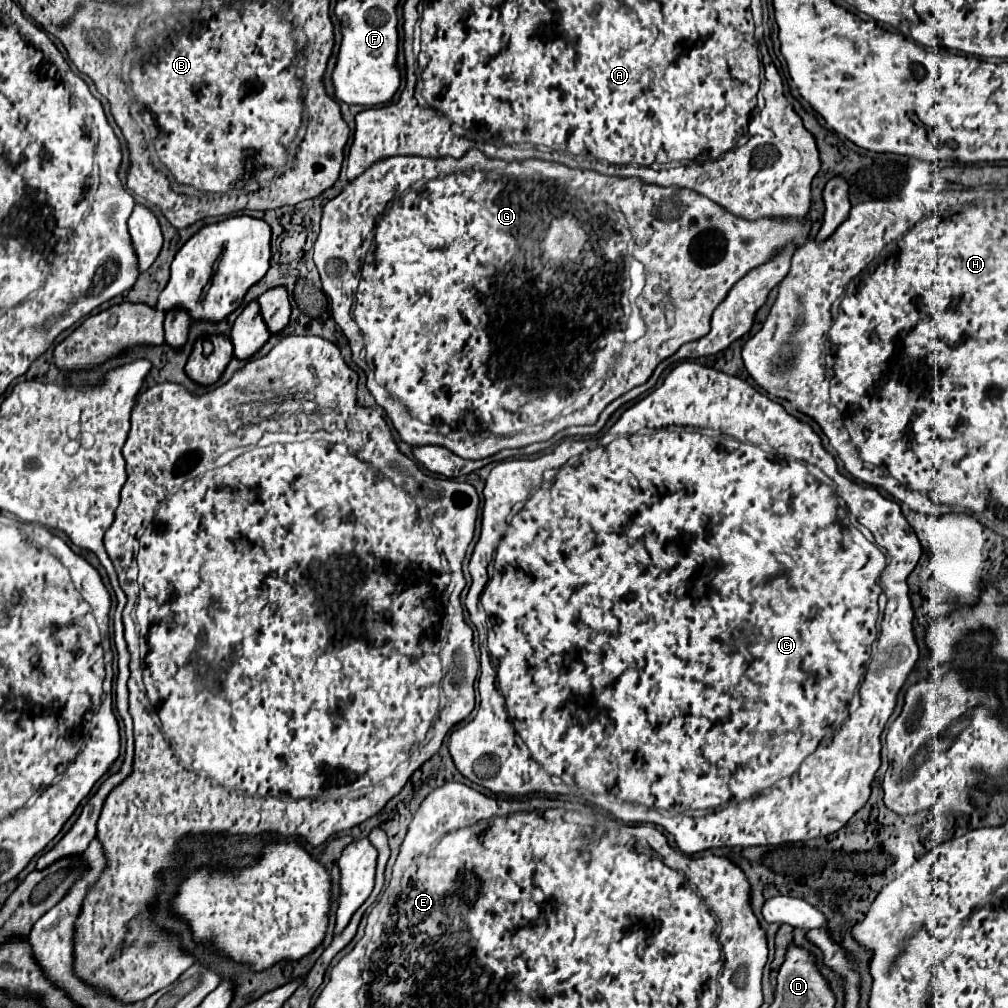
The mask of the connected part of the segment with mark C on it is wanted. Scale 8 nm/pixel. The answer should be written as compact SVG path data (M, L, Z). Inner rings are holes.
M685 360L685 362L681 362L681 364L677 364L677 366L675 366L675 368L673 368L673 370L671 370L671 372L669 372L669 376L667 376L667 378L665 378L665 380L663 380L663 384L661 384L661 386L659 386L659 388L655 388L655 390L653 390L653 392L651 392L651 394L647 394L647 396L645 396L645 398L641 398L641 400L639 400L639 402L635 402L635 404L633 404L633 406L631 406L631 408L627 408L627 410L625 410L625 412L623 412L623 414L621 414L621 418L619 418L619 420L617 420L617 422L615 422L615 424L613 424L613 426L611 426L611 428L610 428L610 429L609 429L609 430L607 430L607 431L606 431L606 432L604 432L604 433L602 433L602 434L601 434L601 435L599 435L599 436L598 436L598 437L597 437L597 438L593 438L593 439L590 439L590 440L594 440L594 441L595 441L595 442L593 442L593 441L592 441L592 442L591 442L591 444L589 444L589 440L587 440L587 439L585 439L585 440L577 440L577 442L569 442L569 440L565 440L565 442L561 442L561 444L559 444L559 446L557 446L557 448L555 448L555 450L553 450L553 452L549 452L549 454L543 454L543 456L539 456L539 458L535 458L535 460L529 460L529 458L527 458L527 460L503 460L503 462L501 462L501 464L497 464L497 466L495 466L495 468L493 468L493 470L491 470L491 474L489 474L489 476L487 476L487 484L485 484L485 490L483 490L483 494L485 494L485 506L483 506L483 526L481 526L481 538L479 538L479 542L477 542L477 544L475 544L475 550L473 550L473 554L471 554L471 560L469 560L469 574L471 574L471 580L473 580L473 582L471 582L471 588L469 588L469 592L467 592L467 598L465 598L465 608L467 608L467 610L469 610L469 618L471 618L471 622L473 622L473 624L475 624L475 626L477 626L477 630L479 630L479 636L481 636L481 642L483 642L483 640L485 640L485 612L487 612L487 628L489 628L489 653L487 653L487 652L486 652L486 651L485 651L485 650L486 650L486 647L485 647L485 646L480 646L480 648L483 648L483 649L480 649L480 650L481 650L481 656L480 656L480 676L479 676L479 698L481 698L481 702L479 702L479 710L477 710L477 716L475 716L475 718L473 718L473 720L471 720L471 722L467 722L467 724L463 724L463 726L461 726L461 728L457 728L457 730L455 730L455 732L453 732L453 734L451 734L451 738L449 738L449 752L451 752L451 756L453 756L453 762L455 762L455 766L457 766L457 770L459 770L459 772L461 772L461 774L463 774L463 776L465 776L465 778L469 778L469 780L471 780L471 782L475 782L475 784L479 784L479 786L483 786L483 788L487 788L487 790L491 790L491 792L493 792L493 794L505 794L505 796L531 796L531 794L557 794L557 795L558 795L558 794L559 794L559 795L570 795L570 794L581 794L581 796L585 796L585 791L586 791L586 792L589 792L589 802L593 802L593 804L595 804L595 805L597 805L597 806L598 806L598 807L601 807L601 808L603 808L603 809L604 809L604 810L606 810L606 811L607 811L607 812L611 812L611 815L612 815L612 816L613 816L613 817L615 817L615 818L616 818L616 819L619 819L619 820L621 820L621 821L623 821L623 822L624 822L624 823L630 823L630 824L634 824L634 823L636 823L636 822L637 822L637 823L648 823L648 822L651 822L651 823L654 823L654 824L659 824L659 826L663 826L663 828L665 828L665 830L667 830L667 832L669 832L669 834L673 834L673 838L675 838L675 842L677 842L677 846L679 846L679 850L681 850L681 852L685 852L685 854L695 854L695 852L701 852L701 850L707 850L707 848L717 848L717 846L769 846L769 844L773 844L773 846L777 846L777 844L783 844L783 842L799 842L799 840L811 840L811 838L817 838L817 836L829 836L829 834L833 834L833 832L837 832L837 830L839 830L839 828L841 828L841 826L843 826L843 824L845 824L845 822L847 822L847 820L849 820L849 818L851 818L851 816L853 816L853 814L855 814L855 812L857 812L857 810L859 810L859 808L861 808L861 806L863 806L863 804L865 804L865 802L867 802L867 800L869 800L869 796L871 796L871 782L873 782L873 780L875 780L875 774L877 774L877 770L879 770L879 766L881 766L881 756L879 756L879 752L881 752L881 742L879 742L879 736L881 736L881 732L883 732L883 728L885 728L885 722L887 722L887 720L889 720L889 716L891 716L891 714L893 714L893 708L895 708L895 700L897 700L897 694L899 694L899 690L901 690L901 686L903 686L903 684L905 684L905 680L907 680L907 676L909 676L909 672L911 672L911 670L913 670L913 666L915 666L915 662L917 662L917 658L919 658L919 646L917 646L917 638L915 638L915 632L913 632L913 608L911 608L911 600L909 600L909 586L907 586L907 576L909 576L909 574L911 574L911 572L912 572L912 571L913 571L913 568L915 568L915 564L917 564L917 560L919 560L919 556L921 556L921 544L919 544L919 540L917 540L917 536L915 536L915 532L913 532L913 528L911 528L911 526L909 526L909 522L907 522L907 520L905 520L905 516L903 516L903 514L901 514L901 508L899 508L899 506L897 506L897 502L895 502L895 500L889 500L889 498L883 498L883 496L881 496L881 494L879 494L879 492L877 492L877 490L875 490L875 488L867 488L867 486L861 486L861 484L857 484L857 482L855 482L855 480L851 480L851 478L845 478L845 476L841 476L841 474L839 474L839 470L837 470L837 464L835 464L835 460L833 460L833 456L831 456L831 454L829 454L829 452L827 452L827 450L825 450L825 448L823 448L823 442L821 442L821 438L819 438L819 436L817 436L817 434L815 434L815 432L813 432L813 428L811 428L811 426L809 426L809 424L805 424L805 422L803 422L803 420L799 420L799 418L795 418L795 416L793 416L793 414L789 414L789 412L787 412L787 410L785 410L785 408L783 408L783 406L781 406L781 404L779 404L779 402L773 402L773 400L769 400L769 398L767 398L767 396L763 396L763 394L761 394L761 392L757 392L757 390L755 390L755 388L753 388L753 386L751 386L751 384L749 384L749 382L745 382L745 380L743 380L743 378L737 378L737 376L729 376L729 374L725 374L725 372L719 372L719 370L715 370L715 368L707 368L707 366L701 366L701 364L699 364L699 363L697 363L697 362L691 362L691 361L688 361L688 360ZM667 426L691 426L691 428L701 428L701 430L689 430L689 432L687 432L687 430L659 430L659 428L667 428ZM803 462L809 462L809 464L813 464L813 466L817 466L817 468L819 468L819 470L823 470L823 472L825 472L825 474L827 474L827 476L829 476L829 478L831 478L831 480L833 480L833 482L835 482L835 484L837 484L837 494L839 494L839 496L841 496L841 498L843 498L843 500L845 500L845 504L847 504L847 508L849 508L849 512L851 512L851 514L853 514L853 516L855 516L855 518L857 518L857 520L859 520L859 522L861 522L861 524L863 524L863 526L867 526L867 528L869 528L869 530L871 530L871 534L873 534L873 536L875 536L875 542L877 542L877 546L879 546L879 548L883 548L883 550L885 550L885 552L889 552L889 556L891 556L891 560L889 560L889 564L887 564L887 568L885 568L885 556L883 556L883 552L881 552L881 550L879 550L879 548L877 548L877 546L875 546L875 544L871 544L871 542L869 542L869 540L867 540L867 538L865 538L865 536L863 536L863 534L861 534L861 532L859 532L859 530L857 530L857 528L855 528L855 526L853 526L853 524L851 524L851 520L849 520L849 518L847 518L847 514L843 514L843 516L841 516L841 518L839 518L839 500L837 500L837 496L835 496L835 492L833 492L833 490L831 490L831 486L827 486L827 484L823 484L823 482L821 482L821 480L817 480L817 478L815 478L815 476L813 476L813 474L811 474L811 472L809 472L809 470L807 470L807 466L805 466L805 464L803 464ZM493 552L495 552L495 560L493 560L493 576L491 576L491 580L489 580L489 576L487 576L487 566L489 566L489 562L491 562L491 558L493 558ZM879 576L881 576L881 586L883 586L883 592L885 592L885 594L887 594L887 608L885 608L885 614L883 614L883 622L881 622L881 636L879 636L879 640L877 640L877 654L875 654L875 656L873 656L873 658L871 658L871 660L869 660L869 654L871 654L871 644L873 644L873 642L875 642L875 640L876 640L876 639L877 639L877 636L878 636L878 632L879 632L879 630L878 630L878 628L877 628L877 620L878 620L878 616L879 616L879 608L877 608L877 598L879 598L879 594L881 594L881 586L879 586L879 584L877 584L877 580L879 580ZM859 682L861 682L861 684L860 684L860 688L859 688L859 695L860 695L860 699L861 699L861 706L859 706L859 708L857 708L857 710L855 710L855 712L853 712L853 714L851 714L851 716L849 716L849 702L851 702L851 698L853 698L853 694L855 694L855 688L857 688L857 684L859 684ZM663 810L667 810L667 812L669 812L669 814L667 814L667 816L663 816ZM691 810L709 810L709 812L697 812L697 814L695 814L695 816L691 816Z

